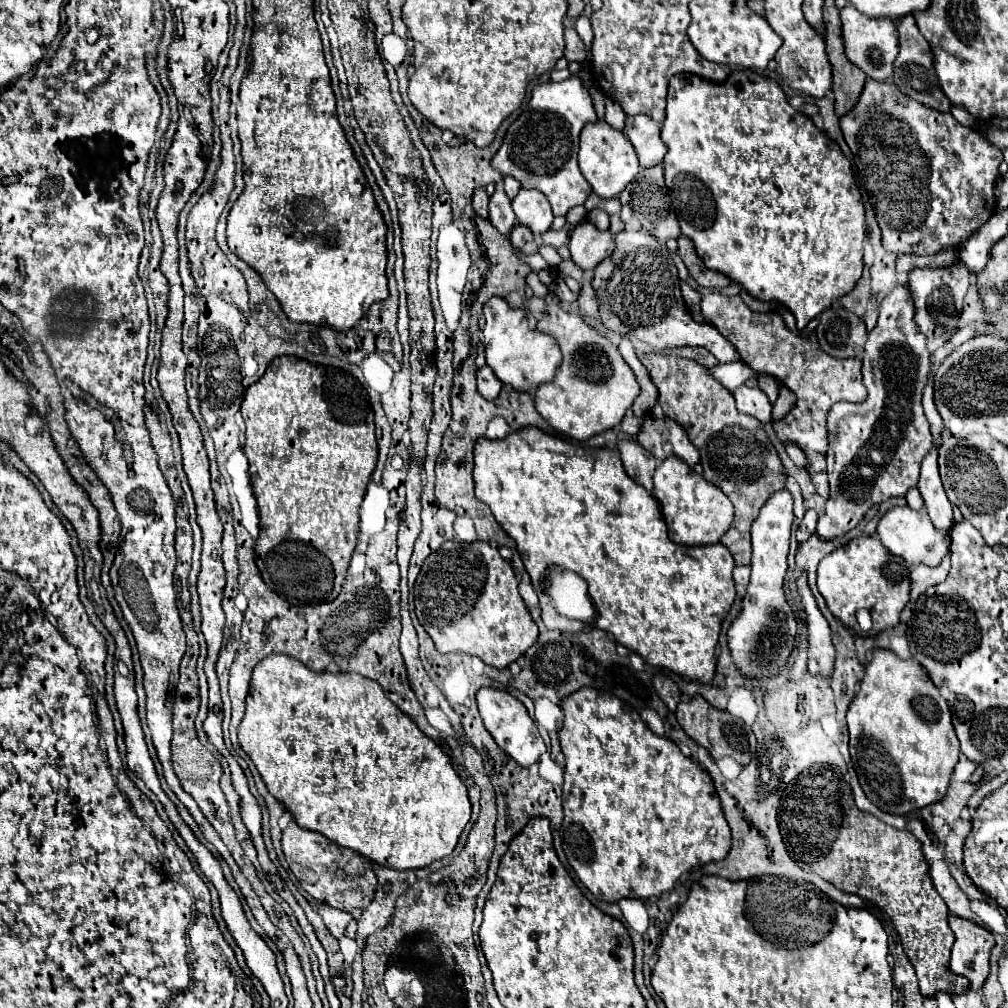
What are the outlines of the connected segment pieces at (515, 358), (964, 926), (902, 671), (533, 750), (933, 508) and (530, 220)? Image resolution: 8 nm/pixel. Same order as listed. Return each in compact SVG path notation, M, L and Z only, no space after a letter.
M491 298L485 308L485 328L483 328L483 346L487 366L495 372L495 376L513 386L519 392L533 392L539 384L551 382L555 378L563 356L555 338L537 332L537 320L525 310L513 310L503 298Z
M949 914L949 926L955 934L949 968L955 974L969 978L971 988L979 990L989 974L989 950L995 946L993 934L987 928L955 914Z
M877 648L865 666L861 690L847 710L849 752L867 798L887 814L909 814L933 802L939 802L949 786L951 772L959 760L959 740L951 724L951 712L927 670L913 658L901 660L895 652Z
M481 688L477 692L477 704L487 732L491 732L493 740L505 754L509 754L521 766L531 766L539 760L539 756L545 752L545 742L539 736L539 730L529 718L525 706L515 696L497 688Z
M931 450L927 458L923 460L921 466L921 480L917 484L925 506L927 514L937 530L949 530L953 526L953 512L951 512L951 502L943 490L939 470L937 470L937 450Z
M519 190L513 200L513 212L519 224L531 228L533 234L545 234L551 228L553 212L545 194L539 190Z

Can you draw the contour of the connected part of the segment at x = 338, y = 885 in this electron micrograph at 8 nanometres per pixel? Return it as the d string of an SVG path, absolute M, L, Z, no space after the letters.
M289 822L289 826L283 830L281 846L291 872L315 900L345 912L351 912L355 908L363 910L369 906L375 894L377 878L371 864L361 854L327 840L319 832L303 830L295 822Z

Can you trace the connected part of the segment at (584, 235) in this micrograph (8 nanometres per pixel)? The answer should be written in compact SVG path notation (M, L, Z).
M587 220L577 224L569 238L571 260L581 270L593 270L613 250L615 250L615 240L611 232L601 232Z

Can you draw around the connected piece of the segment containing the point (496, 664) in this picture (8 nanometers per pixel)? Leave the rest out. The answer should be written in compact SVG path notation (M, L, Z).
M479 540L471 544L445 542L423 562L415 580L415 614L439 652L465 652L479 656L493 668L507 668L539 636L517 586L511 564L499 554L495 544Z

